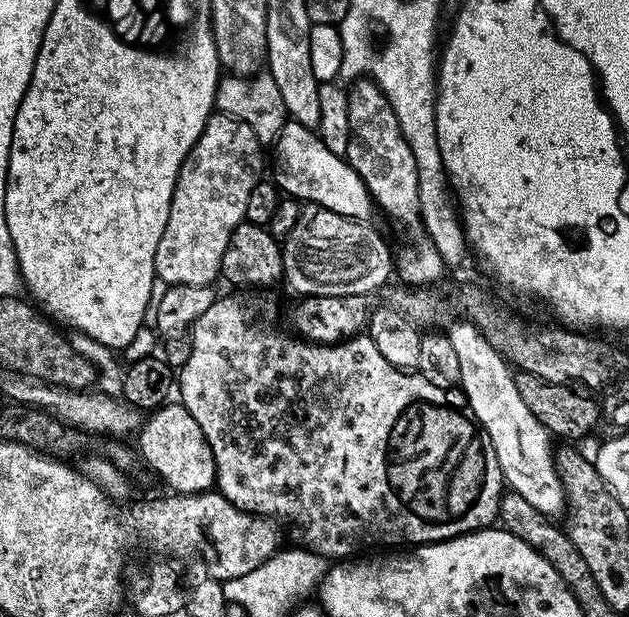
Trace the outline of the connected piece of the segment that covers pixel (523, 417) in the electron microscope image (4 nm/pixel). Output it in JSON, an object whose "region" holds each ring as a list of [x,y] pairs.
{"region":[[[456,320],[450,326],[447,338],[449,343],[453,343],[461,366],[458,388],[463,390],[469,407],[473,407],[473,415],[477,415],[481,427],[489,435],[493,451],[497,451],[497,463],[501,463],[504,482],[511,491],[521,495],[544,515],[550,519],[557,518],[558,513],[562,509],[564,512],[567,505],[567,492],[559,478],[559,468],[555,466],[553,444],[551,445],[553,437],[539,422],[537,415],[525,407],[521,391],[517,391],[512,366],[491,346],[489,339],[481,335],[472,321]]]}

